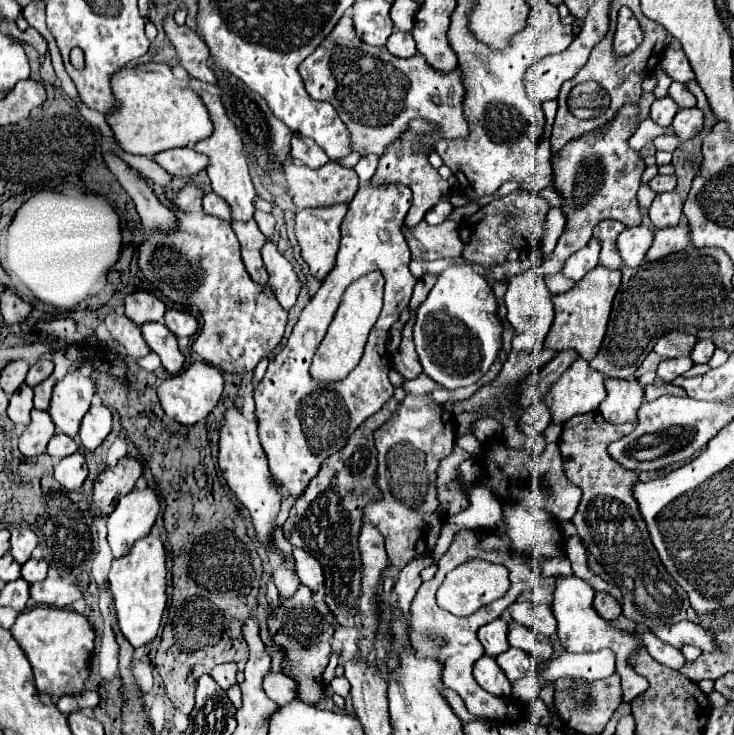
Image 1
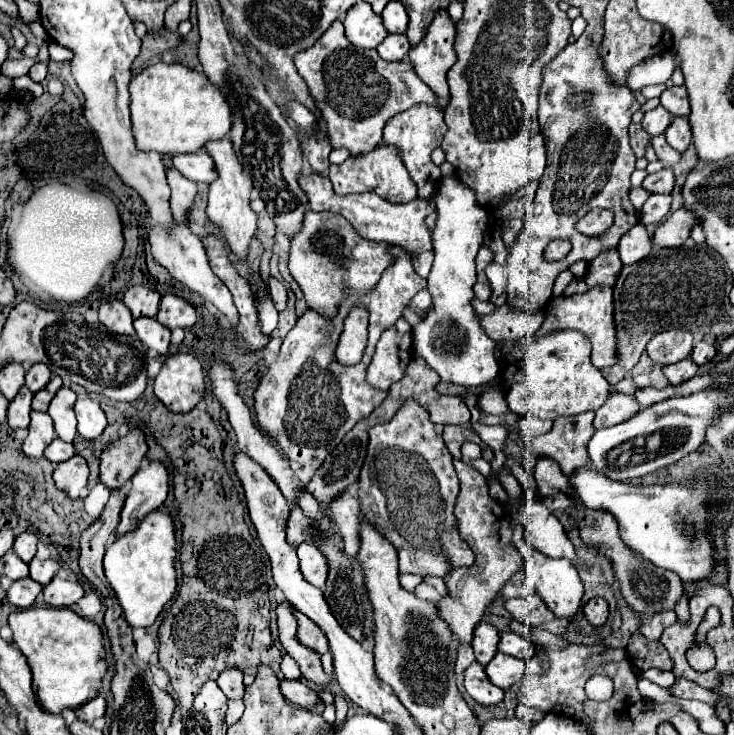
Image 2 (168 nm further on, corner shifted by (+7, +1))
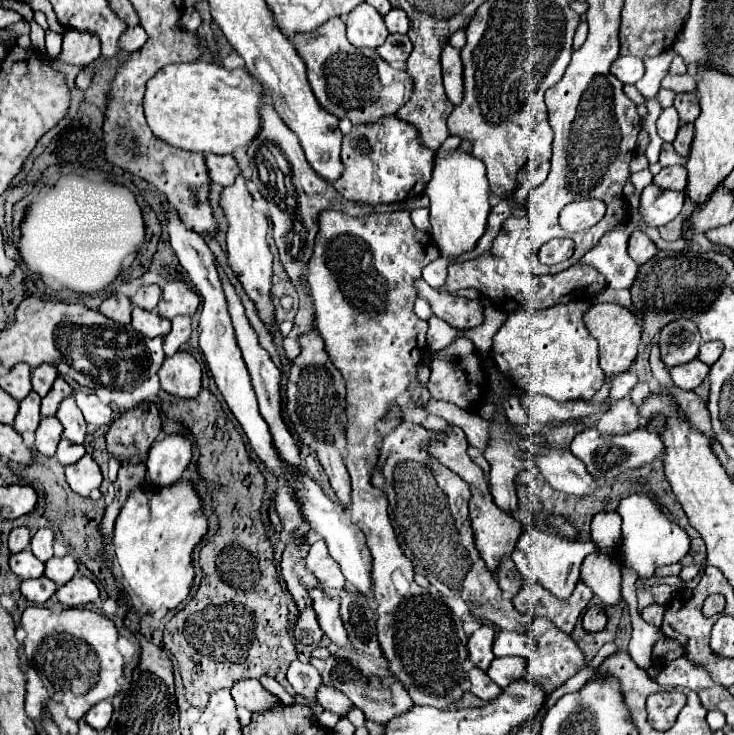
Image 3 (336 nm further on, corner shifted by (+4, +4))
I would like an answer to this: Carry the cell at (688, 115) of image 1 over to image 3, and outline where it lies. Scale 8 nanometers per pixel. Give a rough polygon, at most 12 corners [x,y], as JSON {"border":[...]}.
{"border":[[680,125],[672,143],[676,153],[688,157],[694,125]]}

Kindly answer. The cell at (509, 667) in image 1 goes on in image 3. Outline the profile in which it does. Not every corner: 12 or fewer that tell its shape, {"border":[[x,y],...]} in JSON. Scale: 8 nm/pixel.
{"border":[[498,657],[486,673],[504,689],[526,677],[526,659]]}

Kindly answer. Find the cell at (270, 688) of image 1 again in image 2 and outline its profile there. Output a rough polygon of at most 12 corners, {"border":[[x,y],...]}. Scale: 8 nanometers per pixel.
{"border":[[283,680],[281,692],[289,702],[313,708],[319,694],[305,682]]}

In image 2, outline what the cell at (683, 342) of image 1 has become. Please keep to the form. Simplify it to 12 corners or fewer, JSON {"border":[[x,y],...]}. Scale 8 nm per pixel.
{"border":[[685,328],[653,336],[647,354],[655,364],[689,358],[693,334]]}

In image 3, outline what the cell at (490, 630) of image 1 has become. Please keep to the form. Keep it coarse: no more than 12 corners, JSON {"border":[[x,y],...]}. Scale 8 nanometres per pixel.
{"border":[[482,625],[470,635],[468,653],[476,667],[488,669],[494,629]]}

